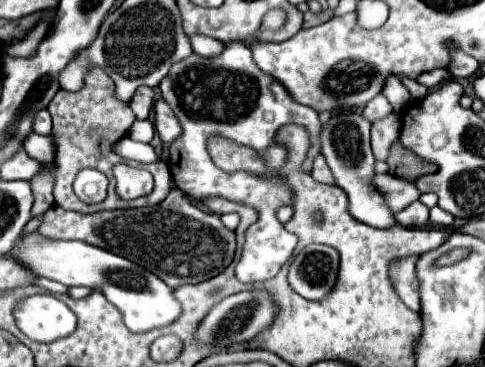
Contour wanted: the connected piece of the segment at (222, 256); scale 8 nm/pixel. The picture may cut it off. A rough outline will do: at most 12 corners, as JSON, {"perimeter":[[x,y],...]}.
{"perimeter":[[172,188],[146,208],[54,206],[38,232],[120,254],[170,288],[218,276],[234,232]]}

